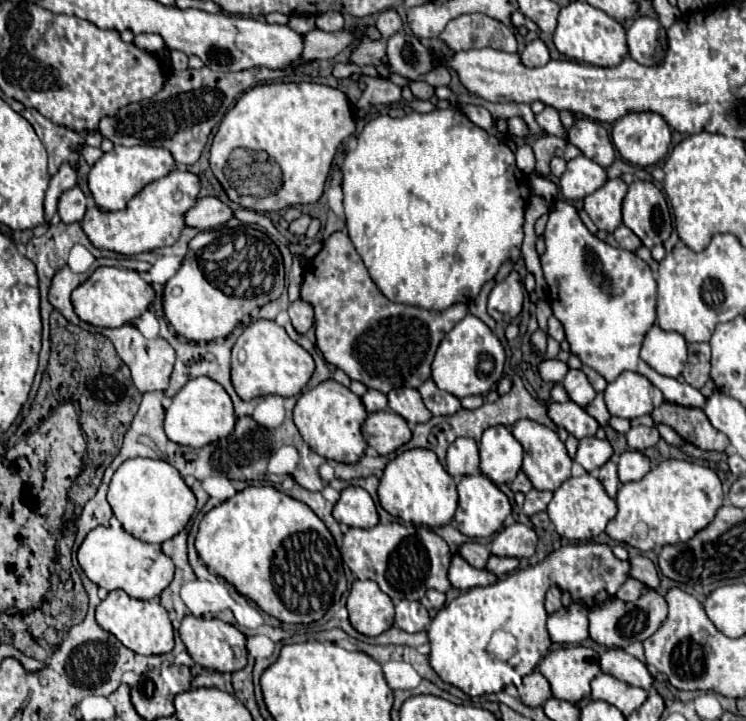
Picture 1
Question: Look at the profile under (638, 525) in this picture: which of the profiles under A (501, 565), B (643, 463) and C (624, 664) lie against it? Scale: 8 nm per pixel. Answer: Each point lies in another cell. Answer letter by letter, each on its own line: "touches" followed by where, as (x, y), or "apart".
A: apart
B: touches (639, 478)
C: apart

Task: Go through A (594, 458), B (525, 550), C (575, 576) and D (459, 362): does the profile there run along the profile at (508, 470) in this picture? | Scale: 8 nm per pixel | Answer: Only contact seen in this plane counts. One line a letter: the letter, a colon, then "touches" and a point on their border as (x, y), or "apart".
A: apart
B: apart
C: apart
D: apart

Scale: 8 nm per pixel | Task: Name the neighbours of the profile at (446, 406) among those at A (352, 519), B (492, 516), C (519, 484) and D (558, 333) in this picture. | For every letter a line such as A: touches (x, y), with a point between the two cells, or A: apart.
A: apart
B: apart
C: apart
D: apart

